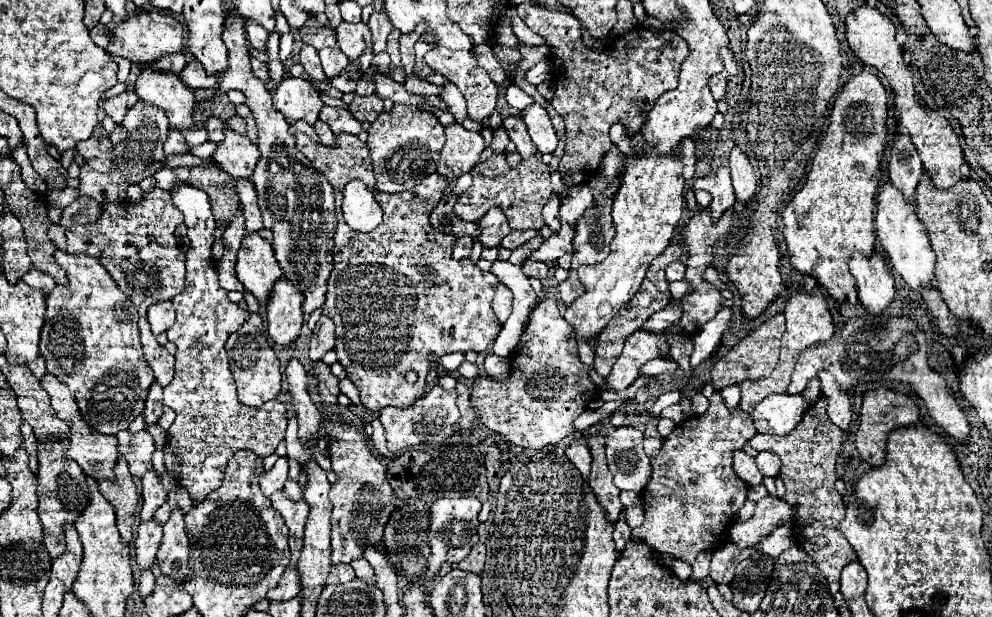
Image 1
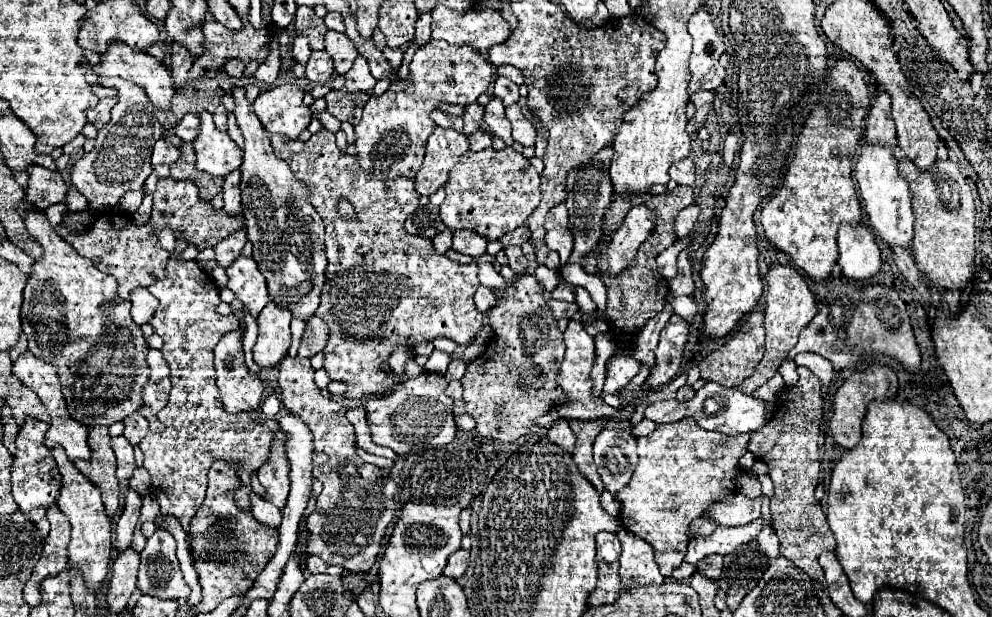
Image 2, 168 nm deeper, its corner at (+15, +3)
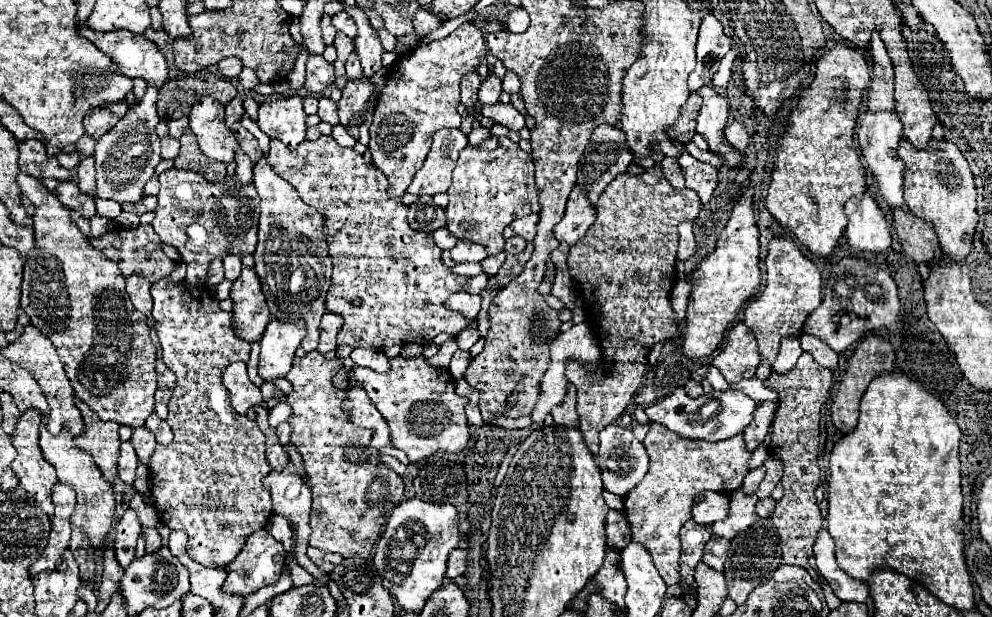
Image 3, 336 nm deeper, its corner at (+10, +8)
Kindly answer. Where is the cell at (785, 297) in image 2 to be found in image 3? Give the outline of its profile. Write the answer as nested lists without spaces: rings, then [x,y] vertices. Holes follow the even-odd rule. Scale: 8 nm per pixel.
[[[774,236],[766,256],[766,288],[744,310],[744,324],[754,332],[762,360],[774,362],[784,336],[798,338],[806,316],[822,302],[822,278],[816,264],[802,254],[790,236]]]

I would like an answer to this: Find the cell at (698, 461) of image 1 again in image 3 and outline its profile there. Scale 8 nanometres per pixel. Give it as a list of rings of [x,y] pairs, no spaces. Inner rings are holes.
[[[654,422],[650,424],[650,430],[644,438],[644,448],[650,456],[650,470],[638,488],[634,488],[624,498],[624,512],[632,526],[632,542],[648,548],[662,580],[668,586],[674,586],[680,580],[678,532],[690,520],[690,508],[696,496],[704,490],[732,492],[740,488],[748,472],[750,452],[744,446],[742,434],[722,442],[688,440]]]

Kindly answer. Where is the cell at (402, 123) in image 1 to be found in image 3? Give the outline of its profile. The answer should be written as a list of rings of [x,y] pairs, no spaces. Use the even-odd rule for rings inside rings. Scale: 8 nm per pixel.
[[[464,22],[450,36],[420,44],[416,50],[400,56],[386,74],[386,86],[378,94],[374,118],[370,124],[370,154],[390,184],[390,196],[400,198],[410,186],[414,174],[424,164],[432,134],[440,128],[458,128],[462,116],[456,112],[460,104],[460,78],[476,70],[486,56],[486,40],[482,32]]]

